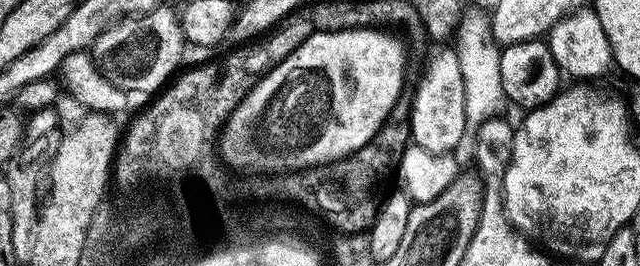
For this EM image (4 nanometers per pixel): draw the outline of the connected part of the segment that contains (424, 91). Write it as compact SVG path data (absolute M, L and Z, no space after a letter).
M445 47L428 58L421 81L417 84L417 94L413 100L411 127L412 144L425 148L433 154L452 154L459 139L465 134L465 92L463 91L463 71L459 59L452 48Z

